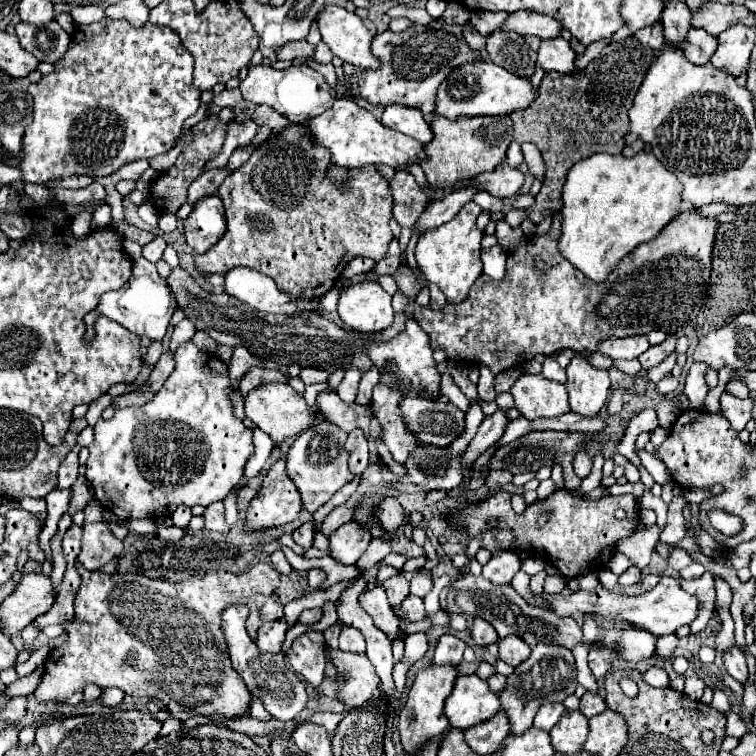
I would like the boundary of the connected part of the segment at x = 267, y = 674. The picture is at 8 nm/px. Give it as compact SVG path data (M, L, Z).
M229 606L221 616L223 618L223 632L225 632L225 640L229 644L229 654L231 654L233 668L245 680L249 692L263 702L263 706L267 708L267 712L271 712L273 718L283 720L283 722L295 720L307 704L305 684L295 676L295 672L289 670L283 652L279 652L279 654L261 654L257 650L257 646L249 640L249 634L245 630L247 614L249 614L247 606Z

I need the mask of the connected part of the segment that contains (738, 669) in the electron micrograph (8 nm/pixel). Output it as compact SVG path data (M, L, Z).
M735 646L731 652L725 654L725 668L727 668L727 672L729 672L737 682L741 682L743 686L747 684L747 680L749 680L749 670L747 670L743 652L741 652L737 646Z

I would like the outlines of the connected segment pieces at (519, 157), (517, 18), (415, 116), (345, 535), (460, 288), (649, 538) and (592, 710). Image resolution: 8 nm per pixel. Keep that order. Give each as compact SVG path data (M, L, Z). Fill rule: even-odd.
M513 142L507 150L507 164L511 168L519 168L519 164L523 162L523 152L521 152L521 146L517 142Z
M529 10L511 12L507 20L497 28L499 32L515 32L521 36L539 36L539 38L555 38L561 32L561 24L553 18Z
M397 104L387 106L381 118L381 124L419 140L421 144L429 144L433 138L433 132L425 122L421 110L413 110L407 106L397 106Z
M347 522L339 526L331 536L331 554L341 564L355 564L361 554L367 550L367 544L371 540L371 532L361 522Z
M473 202L465 204L451 222L441 224L439 228L427 230L425 236L419 238L417 248L415 248L417 266L425 274L427 282L437 284L441 288L441 292L447 296L447 300L455 302L455 304L467 298L469 286L473 286L477 276L483 272L481 260L479 260L483 232L475 226L475 220L479 214L481 214L481 208L477 204L473 204Z
M651 526L651 528L641 528L637 532L633 532L631 536L627 538L621 538L617 544L615 544L615 550L623 552L627 558L631 558L639 568L647 566L649 560L651 560L651 552L653 552L653 546L657 544L659 540L659 534L661 530L657 526Z
M585 692L583 698L581 698L581 708L579 708L579 710L581 710L587 718L593 718L593 716L605 712L607 706L605 706L605 700L603 700L599 694L595 694L595 692Z

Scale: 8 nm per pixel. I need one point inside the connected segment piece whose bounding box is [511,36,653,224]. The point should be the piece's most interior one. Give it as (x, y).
(574, 117)

